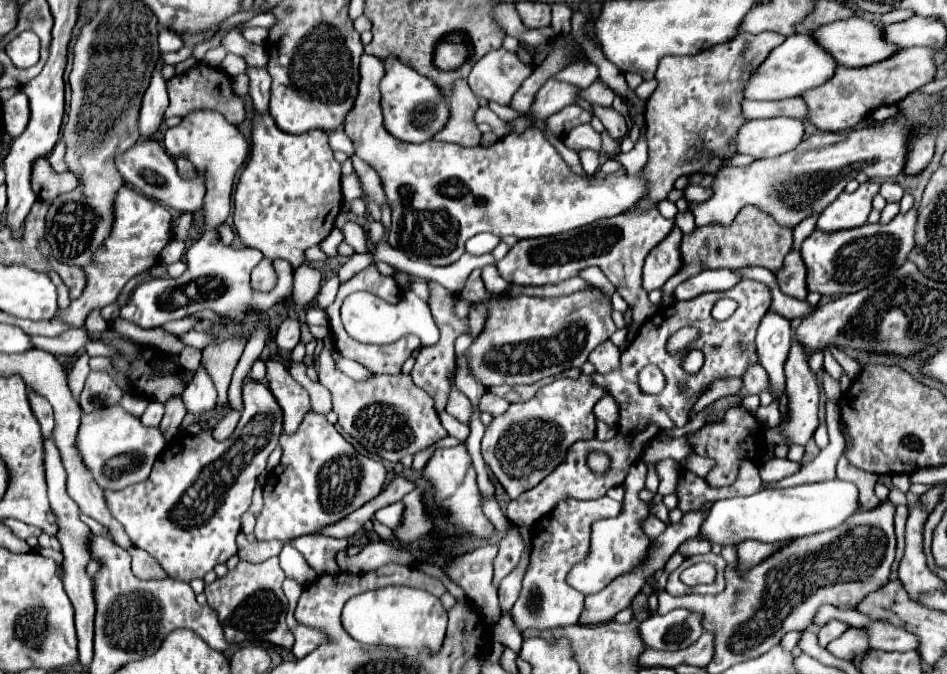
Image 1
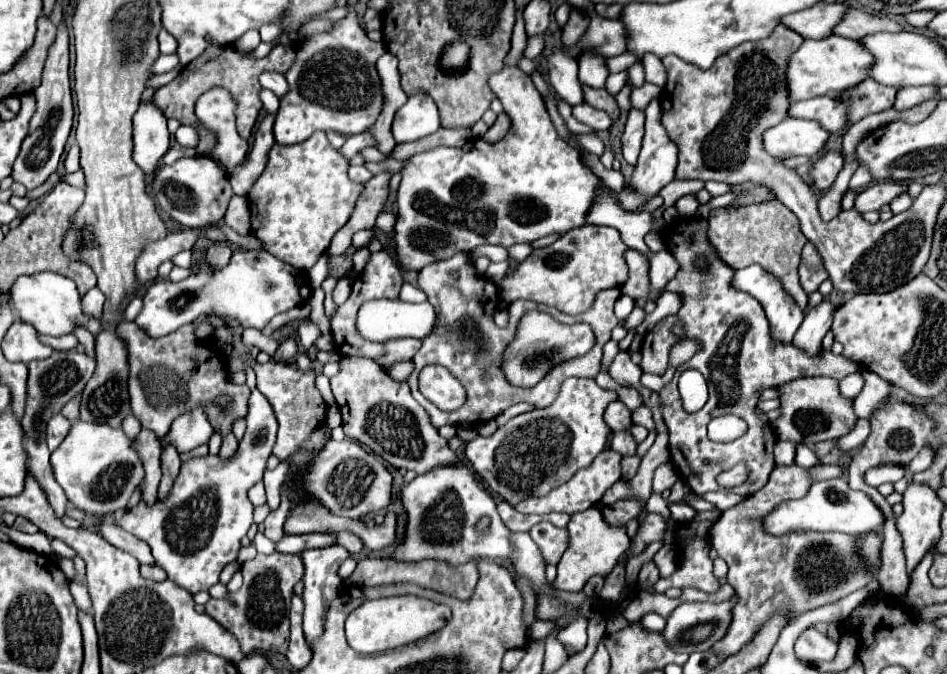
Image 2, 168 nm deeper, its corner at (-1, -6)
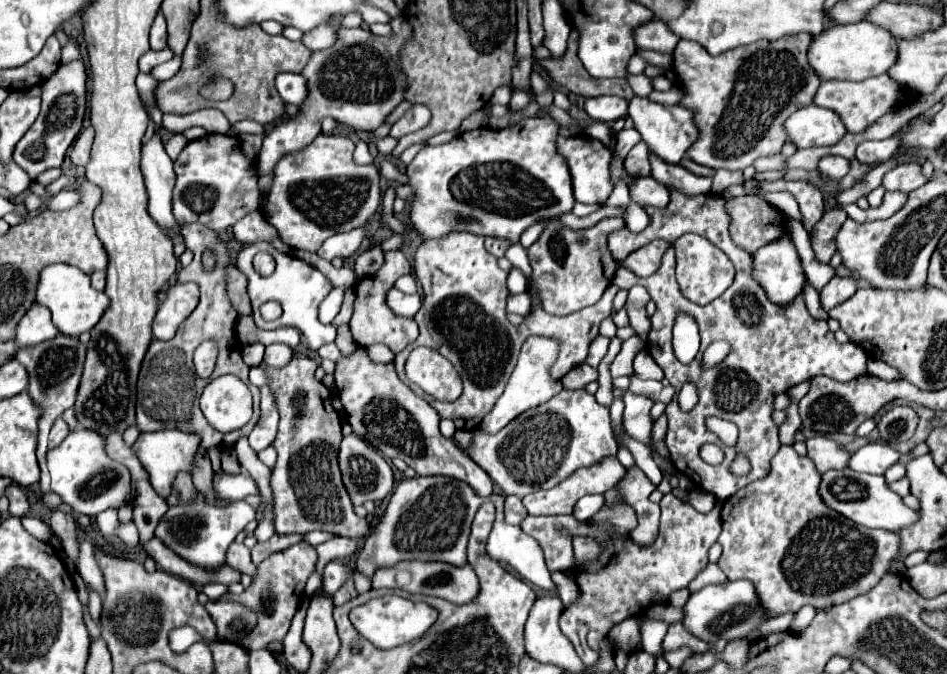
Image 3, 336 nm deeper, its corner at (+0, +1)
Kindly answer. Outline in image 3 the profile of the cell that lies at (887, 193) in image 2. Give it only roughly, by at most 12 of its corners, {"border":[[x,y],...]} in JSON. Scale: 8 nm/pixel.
{"border":[[895,166],[883,176],[887,192],[911,192],[927,180],[921,166]]}

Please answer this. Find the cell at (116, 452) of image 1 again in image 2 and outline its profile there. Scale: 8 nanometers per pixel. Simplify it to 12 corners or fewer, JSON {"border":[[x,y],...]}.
{"border":[[76,421],[50,465],[88,515],[124,509],[142,463],[122,429]]}

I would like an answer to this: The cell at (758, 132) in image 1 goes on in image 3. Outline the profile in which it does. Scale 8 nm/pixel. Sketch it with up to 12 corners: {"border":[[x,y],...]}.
{"border":[[815,104],[785,122],[797,148],[833,146],[845,132],[833,110]]}

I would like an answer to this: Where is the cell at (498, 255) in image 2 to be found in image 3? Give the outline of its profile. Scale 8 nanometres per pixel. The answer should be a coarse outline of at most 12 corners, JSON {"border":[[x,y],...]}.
{"border":[[521,244],[505,250],[513,266],[521,268],[529,278],[531,266],[527,260],[527,250]]}

